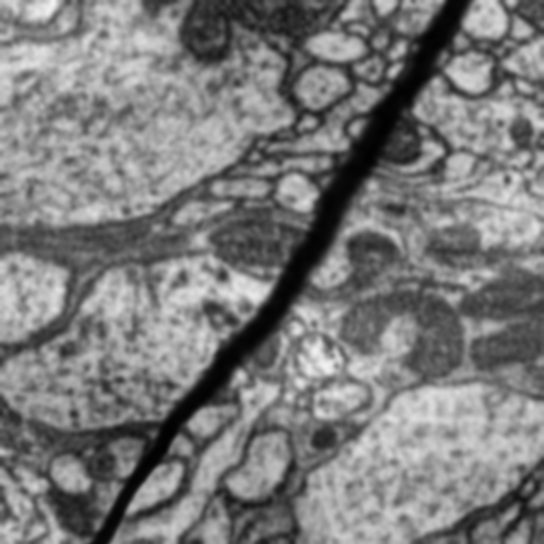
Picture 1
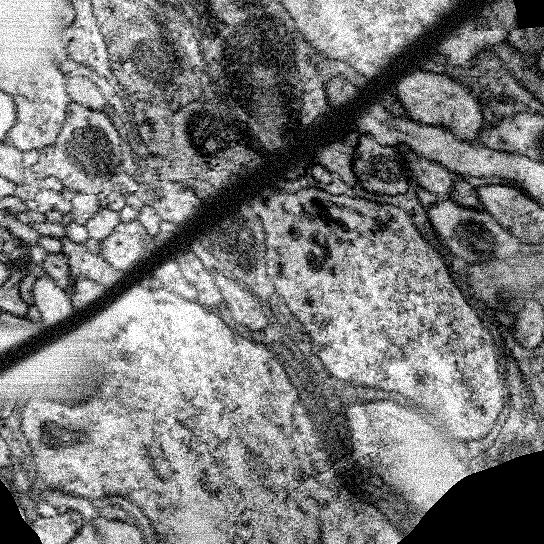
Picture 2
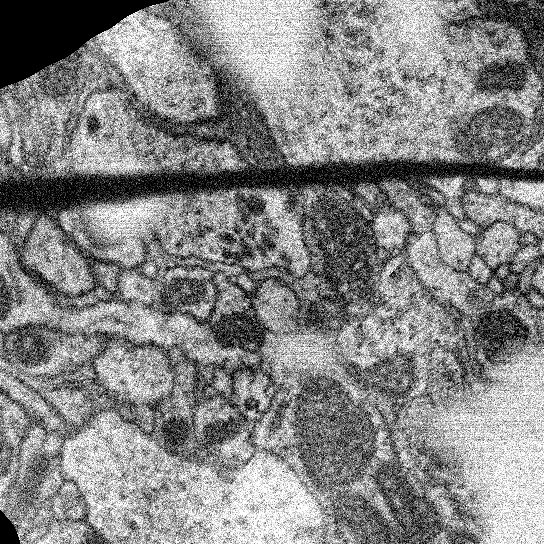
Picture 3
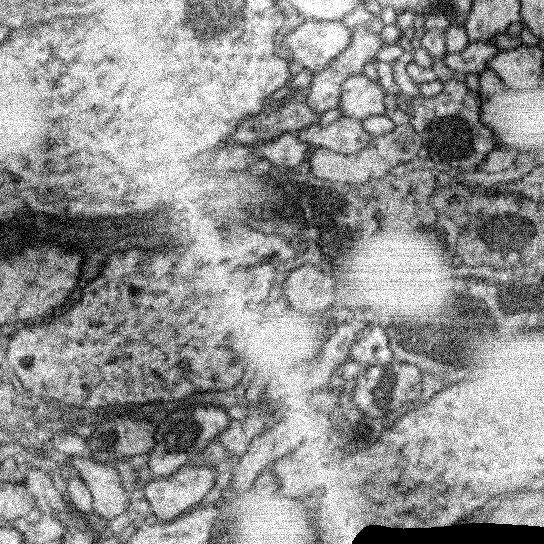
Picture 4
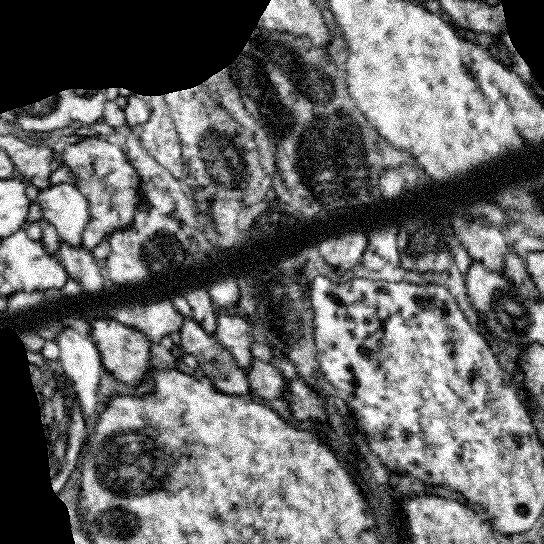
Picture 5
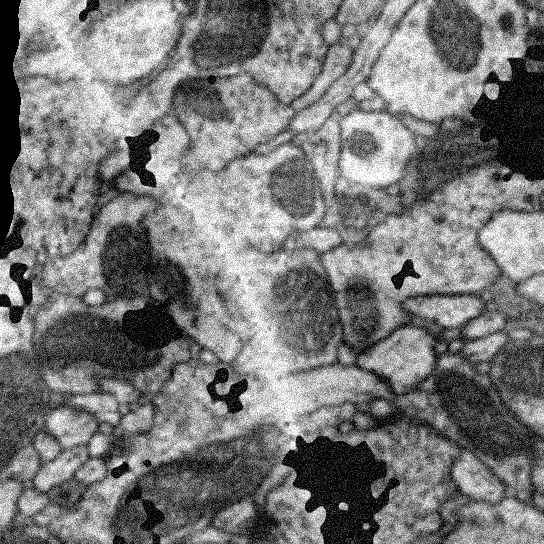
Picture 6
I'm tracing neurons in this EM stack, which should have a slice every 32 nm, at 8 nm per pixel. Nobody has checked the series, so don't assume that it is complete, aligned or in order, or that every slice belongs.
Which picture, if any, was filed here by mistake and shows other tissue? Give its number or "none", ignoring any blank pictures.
6

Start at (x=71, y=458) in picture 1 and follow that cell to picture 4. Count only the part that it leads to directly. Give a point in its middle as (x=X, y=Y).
(x=72, y=445)

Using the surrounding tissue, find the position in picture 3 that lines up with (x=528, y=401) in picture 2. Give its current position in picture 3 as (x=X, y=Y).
(x=47, y=143)

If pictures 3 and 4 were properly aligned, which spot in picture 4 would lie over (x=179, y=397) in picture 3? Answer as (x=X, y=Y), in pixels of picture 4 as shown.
(x=337, y=415)

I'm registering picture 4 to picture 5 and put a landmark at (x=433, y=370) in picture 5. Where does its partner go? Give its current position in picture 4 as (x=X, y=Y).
(x=176, y=340)

